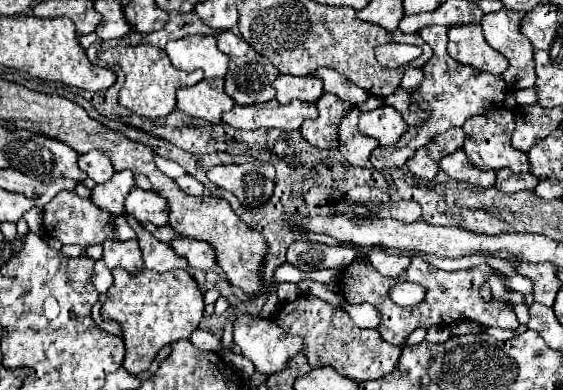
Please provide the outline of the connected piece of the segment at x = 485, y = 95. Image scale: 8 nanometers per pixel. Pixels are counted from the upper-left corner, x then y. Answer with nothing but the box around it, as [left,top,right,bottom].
[370,26,506,170]

